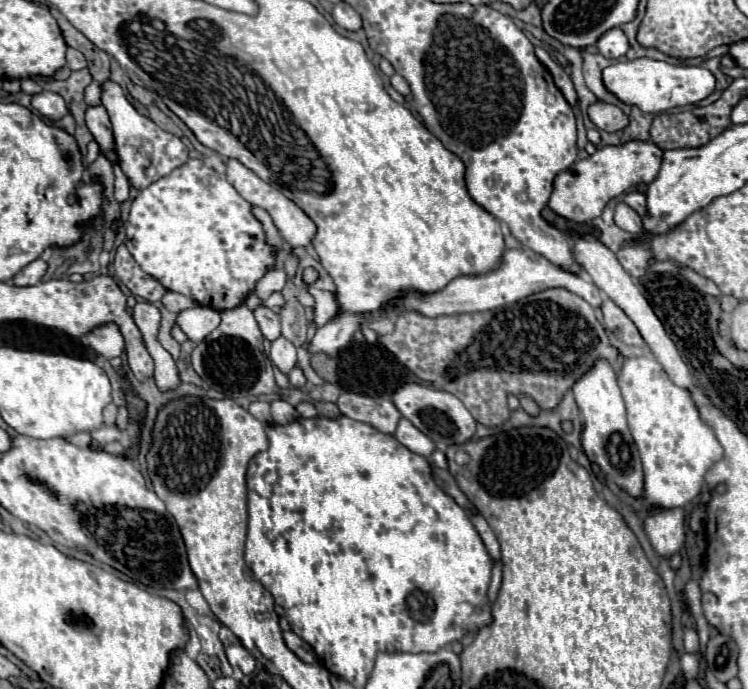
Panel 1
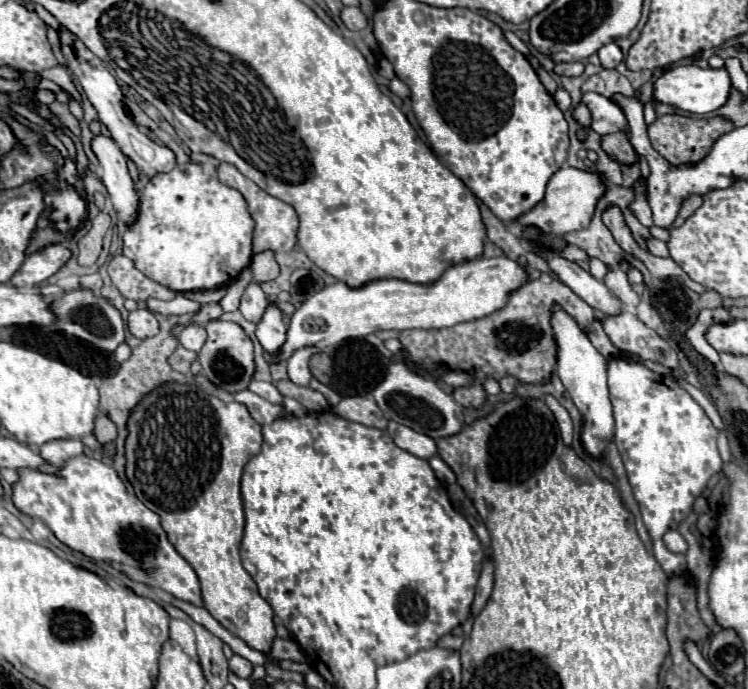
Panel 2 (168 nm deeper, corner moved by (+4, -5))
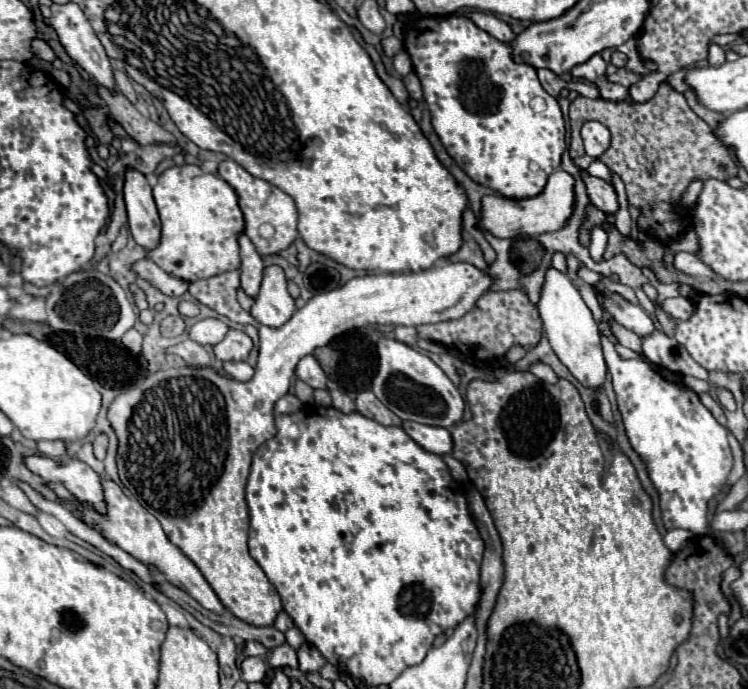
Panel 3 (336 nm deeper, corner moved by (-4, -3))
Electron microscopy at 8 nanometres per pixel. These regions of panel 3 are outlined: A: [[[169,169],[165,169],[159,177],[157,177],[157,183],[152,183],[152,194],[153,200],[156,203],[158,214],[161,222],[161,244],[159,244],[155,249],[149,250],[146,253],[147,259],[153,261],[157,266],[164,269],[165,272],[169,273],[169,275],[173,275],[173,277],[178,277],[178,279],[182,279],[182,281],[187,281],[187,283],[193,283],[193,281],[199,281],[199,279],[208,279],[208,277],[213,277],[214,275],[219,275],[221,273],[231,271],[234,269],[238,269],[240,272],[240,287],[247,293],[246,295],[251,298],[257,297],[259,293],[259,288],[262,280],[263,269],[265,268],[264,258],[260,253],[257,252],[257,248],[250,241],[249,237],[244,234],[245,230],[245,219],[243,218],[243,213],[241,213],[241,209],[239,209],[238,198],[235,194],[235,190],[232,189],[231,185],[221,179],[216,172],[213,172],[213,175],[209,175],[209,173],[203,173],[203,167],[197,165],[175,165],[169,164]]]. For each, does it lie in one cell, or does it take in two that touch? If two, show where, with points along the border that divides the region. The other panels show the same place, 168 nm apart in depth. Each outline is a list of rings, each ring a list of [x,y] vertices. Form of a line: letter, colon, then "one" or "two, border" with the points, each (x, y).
A: two, border (243, 233), (241, 232), (236, 237), (239, 257), (238, 268)

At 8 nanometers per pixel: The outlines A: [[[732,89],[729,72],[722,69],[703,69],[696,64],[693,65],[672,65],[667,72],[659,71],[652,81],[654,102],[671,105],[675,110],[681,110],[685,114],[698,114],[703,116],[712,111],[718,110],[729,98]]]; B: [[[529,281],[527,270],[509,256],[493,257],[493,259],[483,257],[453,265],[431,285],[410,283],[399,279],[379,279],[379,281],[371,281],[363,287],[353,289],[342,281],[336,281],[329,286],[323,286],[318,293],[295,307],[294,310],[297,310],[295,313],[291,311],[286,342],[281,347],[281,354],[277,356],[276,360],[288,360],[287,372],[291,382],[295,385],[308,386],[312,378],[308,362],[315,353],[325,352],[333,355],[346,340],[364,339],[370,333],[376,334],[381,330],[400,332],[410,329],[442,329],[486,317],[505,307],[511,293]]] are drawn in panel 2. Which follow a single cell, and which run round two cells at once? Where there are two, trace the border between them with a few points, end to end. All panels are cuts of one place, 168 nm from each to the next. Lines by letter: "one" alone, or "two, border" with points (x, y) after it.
A: one
B: two, border (322, 351), (313, 345), (300, 346), (288, 359)

